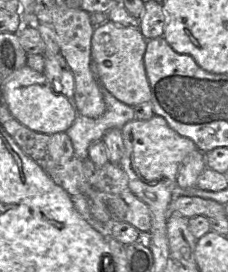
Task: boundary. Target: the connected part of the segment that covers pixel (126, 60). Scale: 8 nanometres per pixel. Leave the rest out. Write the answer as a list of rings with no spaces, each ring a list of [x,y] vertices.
[[[112,21],[94,27],[91,39],[92,71],[97,81],[119,101],[132,107],[152,99],[144,64],[147,41],[139,28],[124,27]]]

